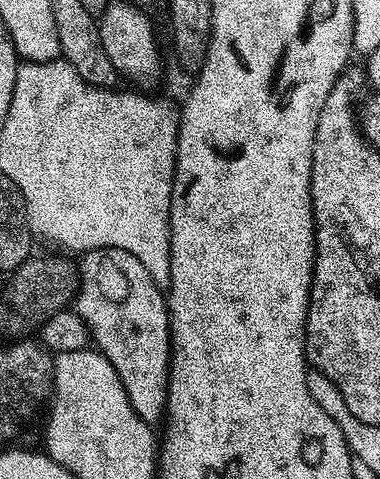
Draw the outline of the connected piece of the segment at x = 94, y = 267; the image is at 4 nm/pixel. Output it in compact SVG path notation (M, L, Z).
M98 248L96 252L87 252L80 257L79 271L81 287L77 290L75 311L77 317L89 328L89 335L96 351L115 366L127 398L150 426L156 425L164 417L165 403L169 393L169 357L173 355L173 342L169 338L169 305L166 293L151 278L143 262L133 253L122 248Z

